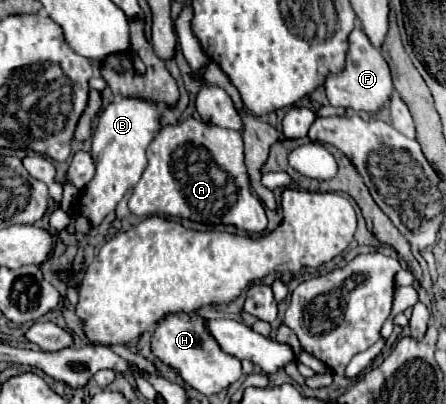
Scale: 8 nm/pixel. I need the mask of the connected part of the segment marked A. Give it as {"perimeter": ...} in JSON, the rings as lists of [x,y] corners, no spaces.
{"perimeter":[[[193,118],[161,128],[149,144],[147,168],[133,188],[129,210],[139,218],[171,216],[201,224],[231,224],[251,234],[267,230],[265,206],[253,196],[249,172],[243,164],[241,134]]]}

